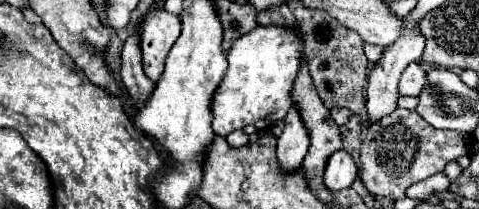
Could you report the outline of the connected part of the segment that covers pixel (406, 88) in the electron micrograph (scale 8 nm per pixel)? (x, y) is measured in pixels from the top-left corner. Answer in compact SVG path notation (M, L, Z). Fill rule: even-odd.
M413 62L405 68L399 80L399 94L401 96L417 96L421 92L421 86L425 84L425 70L419 62Z

